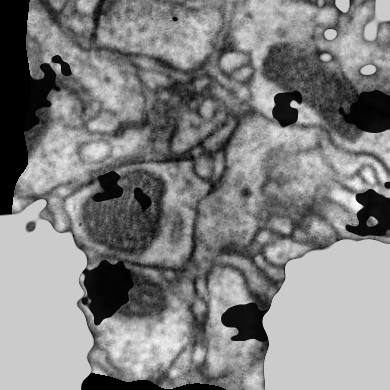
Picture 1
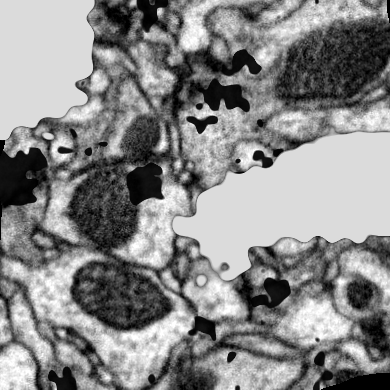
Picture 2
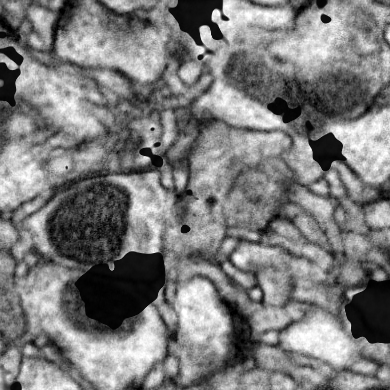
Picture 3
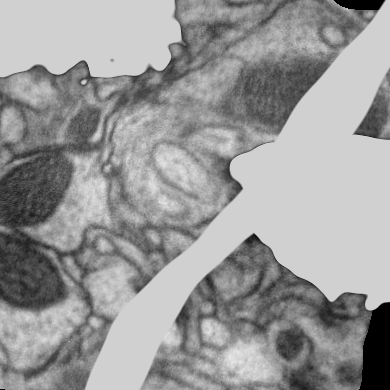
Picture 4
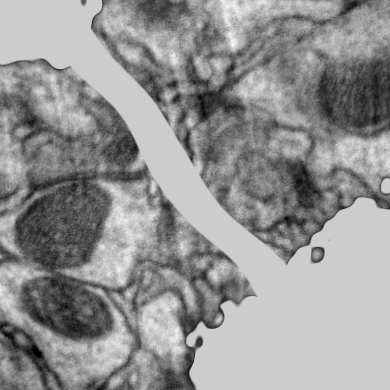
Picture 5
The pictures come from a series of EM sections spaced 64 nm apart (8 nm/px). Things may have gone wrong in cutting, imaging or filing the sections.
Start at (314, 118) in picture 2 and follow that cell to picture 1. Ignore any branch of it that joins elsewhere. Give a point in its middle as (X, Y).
(230, 216)

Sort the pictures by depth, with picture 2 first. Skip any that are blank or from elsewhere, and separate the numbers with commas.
2, 4, 5, 3, 1

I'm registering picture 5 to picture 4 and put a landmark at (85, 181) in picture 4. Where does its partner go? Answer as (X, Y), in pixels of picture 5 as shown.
(126, 214)

